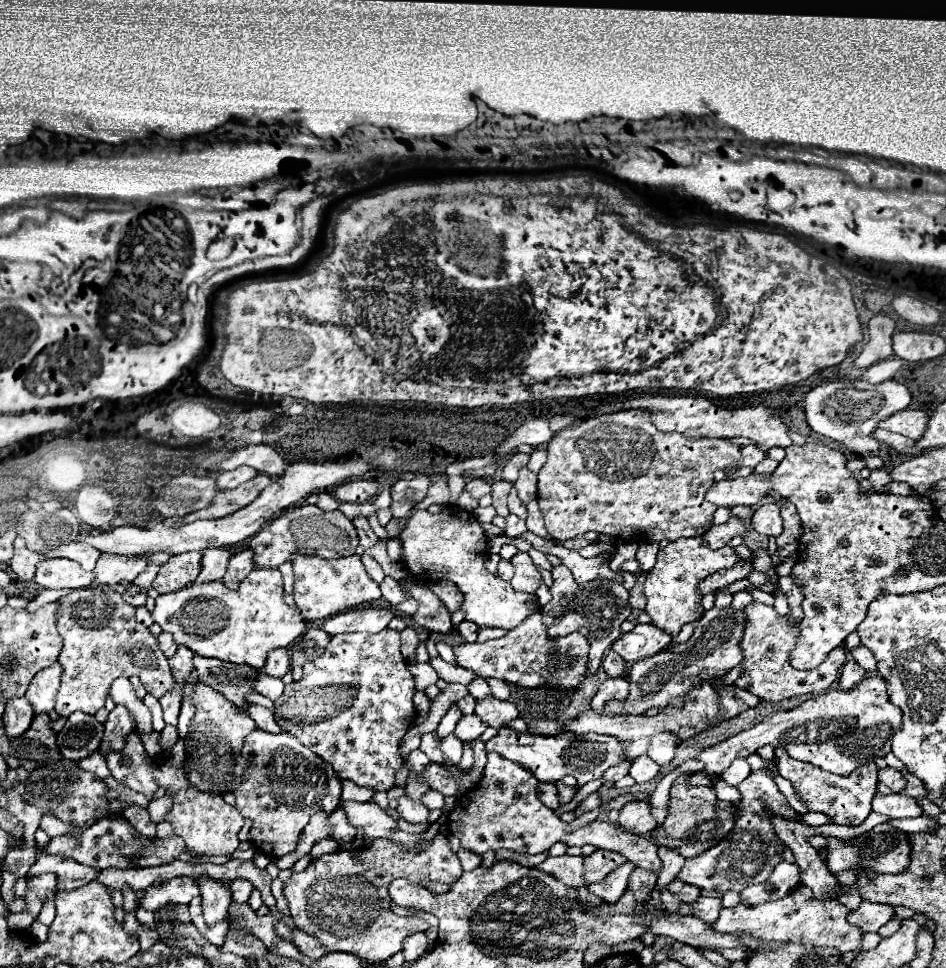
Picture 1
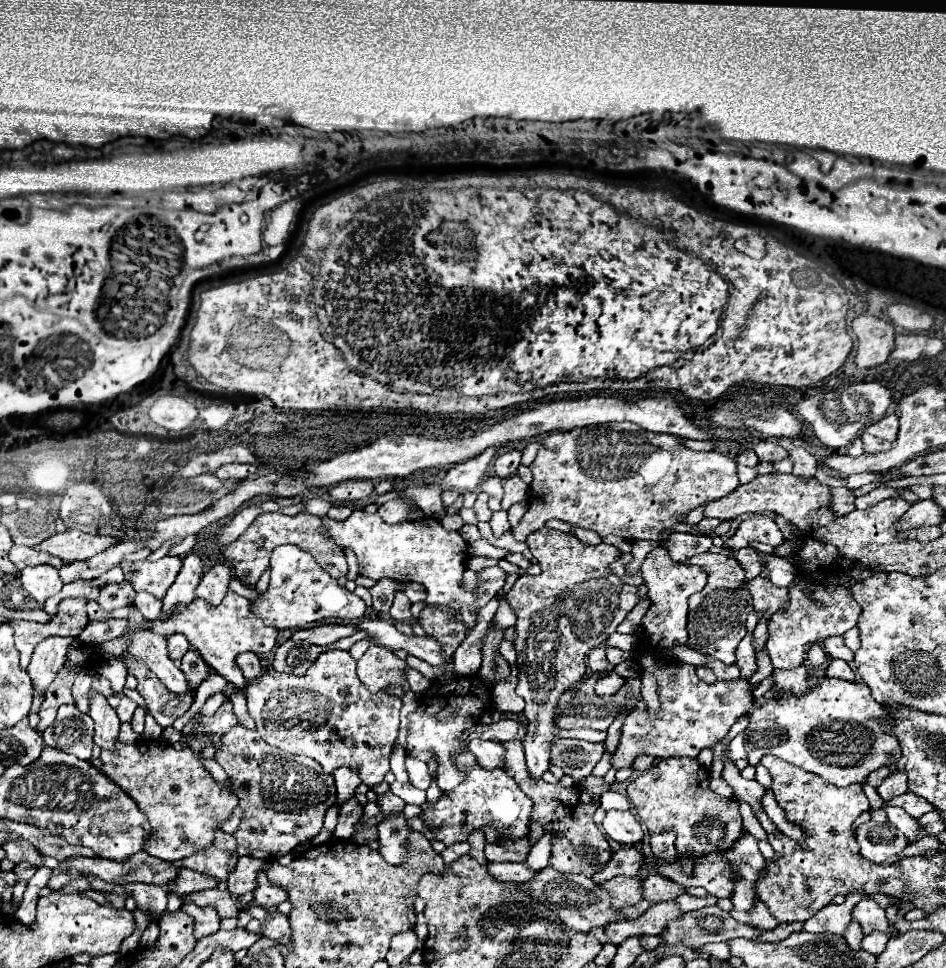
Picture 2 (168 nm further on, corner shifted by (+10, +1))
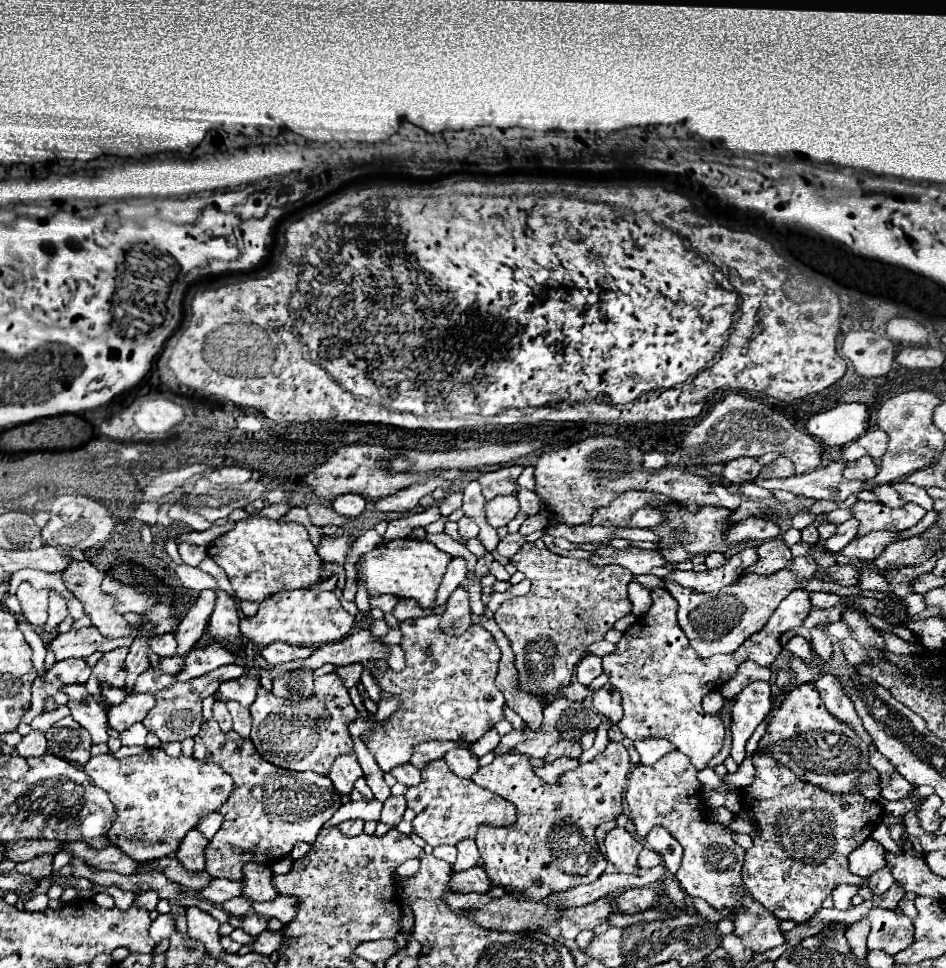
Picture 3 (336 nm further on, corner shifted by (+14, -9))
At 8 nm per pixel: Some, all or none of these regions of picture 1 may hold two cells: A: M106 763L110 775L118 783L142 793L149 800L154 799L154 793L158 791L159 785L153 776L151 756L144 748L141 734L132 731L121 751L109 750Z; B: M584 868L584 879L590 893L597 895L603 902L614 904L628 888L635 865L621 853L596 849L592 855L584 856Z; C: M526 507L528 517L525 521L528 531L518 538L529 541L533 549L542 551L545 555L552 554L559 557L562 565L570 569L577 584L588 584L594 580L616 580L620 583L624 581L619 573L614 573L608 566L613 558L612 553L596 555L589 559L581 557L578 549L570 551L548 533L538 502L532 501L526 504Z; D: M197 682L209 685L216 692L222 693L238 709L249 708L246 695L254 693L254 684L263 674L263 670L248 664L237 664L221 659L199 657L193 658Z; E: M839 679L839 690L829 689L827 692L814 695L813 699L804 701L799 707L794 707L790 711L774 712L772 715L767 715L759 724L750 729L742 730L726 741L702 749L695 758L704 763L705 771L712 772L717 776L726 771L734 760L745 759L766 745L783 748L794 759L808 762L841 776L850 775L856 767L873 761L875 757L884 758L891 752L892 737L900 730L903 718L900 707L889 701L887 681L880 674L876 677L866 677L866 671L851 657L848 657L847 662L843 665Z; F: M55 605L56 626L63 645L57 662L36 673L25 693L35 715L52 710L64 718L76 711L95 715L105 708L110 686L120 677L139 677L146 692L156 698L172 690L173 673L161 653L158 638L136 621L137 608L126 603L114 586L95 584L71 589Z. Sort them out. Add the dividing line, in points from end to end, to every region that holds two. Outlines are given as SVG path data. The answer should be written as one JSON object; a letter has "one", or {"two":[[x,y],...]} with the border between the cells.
{"A":"one","B":{"two":[[626,859],[602,880],[587,884]]},"C":{"two":[[528,531],[530,530],[552,543],[559,543]]},"D":"one","E":{"two":[[866,677],[852,688],[840,688]]},"F":{"two":[[57,662],[62,670],[53,709]]}}

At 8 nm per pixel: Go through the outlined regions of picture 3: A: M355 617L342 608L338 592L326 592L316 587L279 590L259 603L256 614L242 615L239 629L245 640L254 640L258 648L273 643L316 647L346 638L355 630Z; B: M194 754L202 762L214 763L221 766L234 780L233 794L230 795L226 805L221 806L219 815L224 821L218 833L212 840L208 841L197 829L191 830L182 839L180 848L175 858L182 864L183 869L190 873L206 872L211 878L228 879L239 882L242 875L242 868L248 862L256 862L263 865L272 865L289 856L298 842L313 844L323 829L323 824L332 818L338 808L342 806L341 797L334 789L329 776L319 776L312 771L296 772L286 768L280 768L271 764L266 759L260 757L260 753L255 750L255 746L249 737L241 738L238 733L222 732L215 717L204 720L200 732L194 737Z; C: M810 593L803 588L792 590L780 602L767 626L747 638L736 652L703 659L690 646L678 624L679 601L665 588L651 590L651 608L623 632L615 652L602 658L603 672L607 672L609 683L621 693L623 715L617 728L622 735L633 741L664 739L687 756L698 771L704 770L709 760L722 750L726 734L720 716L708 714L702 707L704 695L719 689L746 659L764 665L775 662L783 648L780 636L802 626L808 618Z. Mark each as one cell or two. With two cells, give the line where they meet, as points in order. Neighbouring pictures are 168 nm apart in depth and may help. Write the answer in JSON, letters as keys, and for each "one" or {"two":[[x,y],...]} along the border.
{"A":"one","B":{"two":[[209,841],[205,848],[205,871]]},"C":"one"}

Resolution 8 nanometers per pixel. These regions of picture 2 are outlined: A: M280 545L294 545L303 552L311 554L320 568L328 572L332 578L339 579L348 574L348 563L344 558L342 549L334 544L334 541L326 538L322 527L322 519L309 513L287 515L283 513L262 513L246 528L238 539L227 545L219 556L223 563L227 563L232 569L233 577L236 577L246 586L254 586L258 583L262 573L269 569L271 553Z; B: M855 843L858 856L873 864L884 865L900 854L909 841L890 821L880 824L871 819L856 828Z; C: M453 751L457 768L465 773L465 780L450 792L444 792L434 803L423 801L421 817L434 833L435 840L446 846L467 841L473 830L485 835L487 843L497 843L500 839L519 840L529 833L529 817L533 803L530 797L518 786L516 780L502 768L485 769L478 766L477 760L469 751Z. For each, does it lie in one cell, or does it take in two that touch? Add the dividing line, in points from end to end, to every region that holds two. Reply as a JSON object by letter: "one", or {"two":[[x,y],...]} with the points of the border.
{"A":"one","B":"one","C":"one"}

